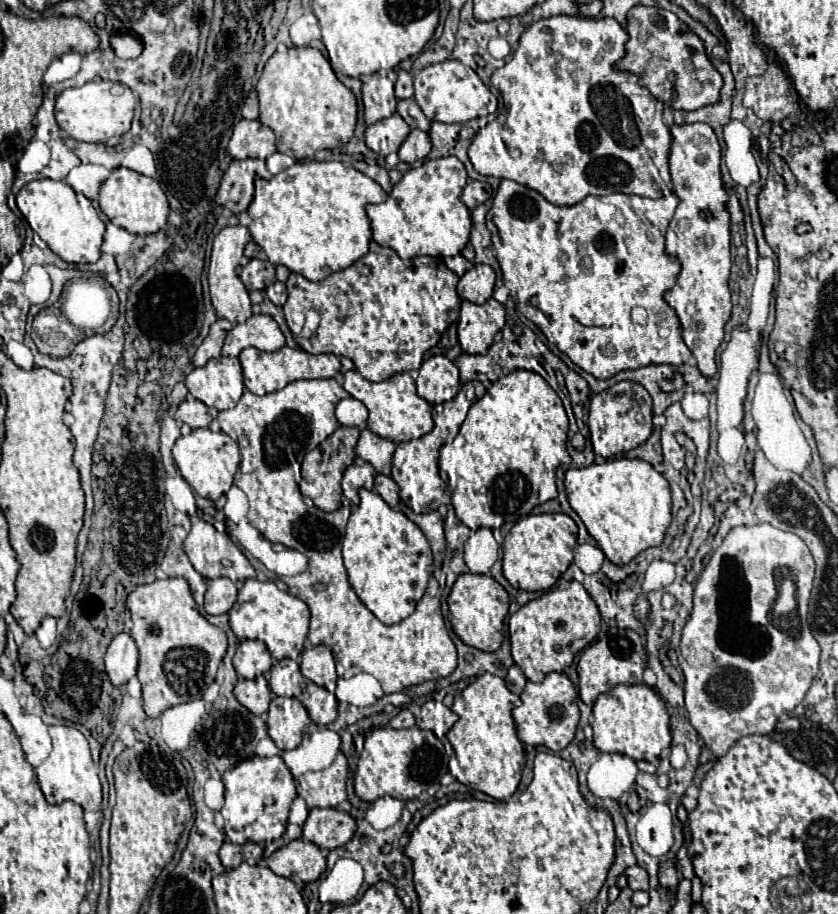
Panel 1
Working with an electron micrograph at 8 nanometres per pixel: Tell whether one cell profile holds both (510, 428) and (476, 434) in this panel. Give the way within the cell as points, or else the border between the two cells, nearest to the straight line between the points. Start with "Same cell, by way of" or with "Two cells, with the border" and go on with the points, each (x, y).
Same cell, by way of (491, 433)

